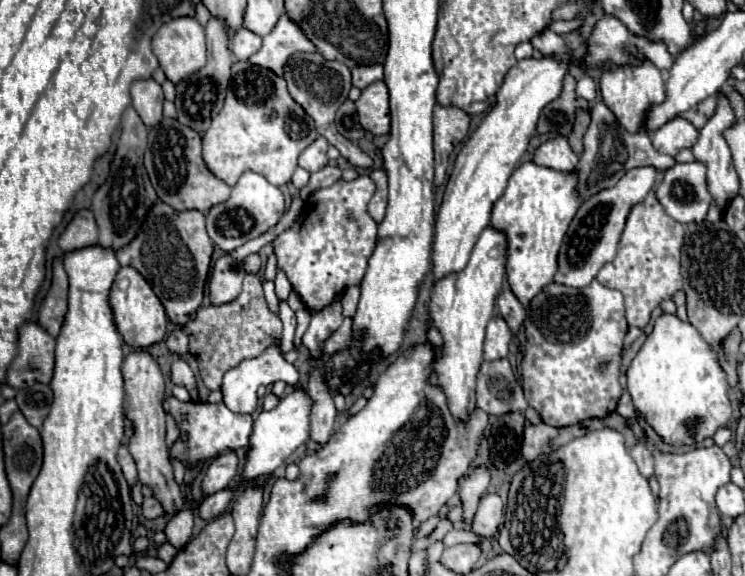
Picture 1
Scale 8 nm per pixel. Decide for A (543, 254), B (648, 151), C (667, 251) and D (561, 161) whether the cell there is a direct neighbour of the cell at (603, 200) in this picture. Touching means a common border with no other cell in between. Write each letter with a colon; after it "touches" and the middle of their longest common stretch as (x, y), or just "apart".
A: touches (563, 239)
B: touches (621, 177)
C: touches (622, 232)
D: apart

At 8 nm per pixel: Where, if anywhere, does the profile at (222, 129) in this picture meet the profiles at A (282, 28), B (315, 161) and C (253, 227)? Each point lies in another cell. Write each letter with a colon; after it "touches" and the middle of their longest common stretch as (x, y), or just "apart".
A: touches (264, 67)
B: touches (304, 149)
C: touches (256, 173)

